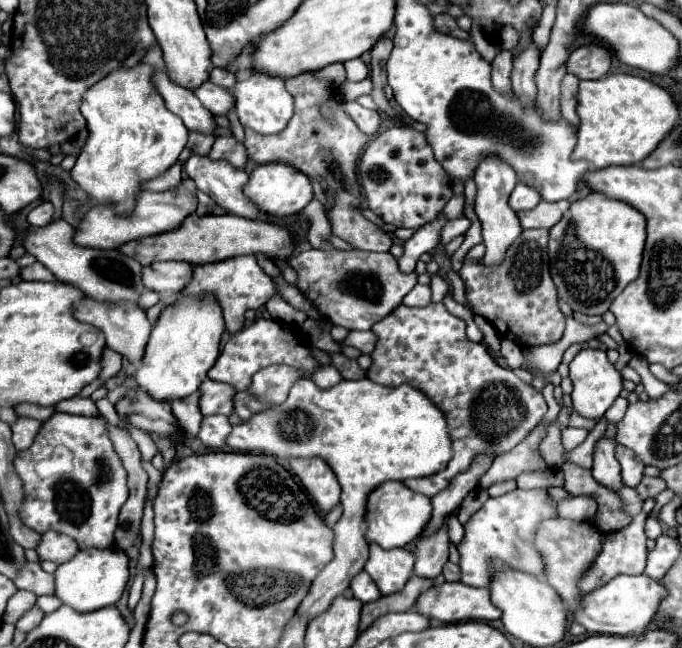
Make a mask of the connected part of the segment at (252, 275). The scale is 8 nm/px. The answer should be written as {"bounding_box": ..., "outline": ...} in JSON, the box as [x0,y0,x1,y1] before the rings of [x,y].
{"bounding_box":[176,255,274,333],"outline":[[[240,255],[240,257],[232,257],[228,261],[220,261],[220,263],[194,265],[192,281],[188,283],[188,287],[184,291],[180,291],[176,295],[176,299],[180,295],[196,295],[196,293],[202,293],[202,291],[216,295],[216,299],[218,299],[218,303],[222,305],[222,311],[224,311],[226,331],[236,333],[244,325],[244,311],[262,307],[274,295],[274,281],[272,281],[272,277],[268,277],[258,267],[254,255]]]}

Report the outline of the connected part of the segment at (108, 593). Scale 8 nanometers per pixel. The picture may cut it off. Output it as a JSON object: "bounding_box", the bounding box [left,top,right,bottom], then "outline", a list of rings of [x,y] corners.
{"bounding_box":[56,547,130,613],"outline":[[[108,547],[104,551],[100,549],[78,551],[70,561],[58,565],[56,569],[56,597],[60,597],[64,605],[70,605],[80,613],[96,611],[114,605],[122,597],[128,577],[130,577],[128,557],[122,549]]]}

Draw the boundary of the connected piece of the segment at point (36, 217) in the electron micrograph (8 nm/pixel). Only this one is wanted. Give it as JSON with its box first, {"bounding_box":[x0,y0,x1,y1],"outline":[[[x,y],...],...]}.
{"bounding_box":[28,201,54,227],"outline":[[[44,201],[40,207],[36,207],[28,213],[28,223],[42,227],[42,225],[48,225],[52,221],[52,217],[54,217],[54,207],[50,201]]]}

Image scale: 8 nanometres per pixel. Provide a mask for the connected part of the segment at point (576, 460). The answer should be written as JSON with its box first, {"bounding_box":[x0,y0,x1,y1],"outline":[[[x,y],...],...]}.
{"bounding_box":[564,421,606,469],"outline":[[[600,421],[600,423],[590,431],[590,435],[586,437],[586,441],[584,441],[582,445],[578,445],[578,447],[572,449],[572,451],[564,451],[564,463],[574,463],[574,465],[580,465],[580,467],[590,469],[590,467],[592,467],[594,445],[596,445],[596,441],[604,435],[604,429],[606,429],[606,421]]]}

